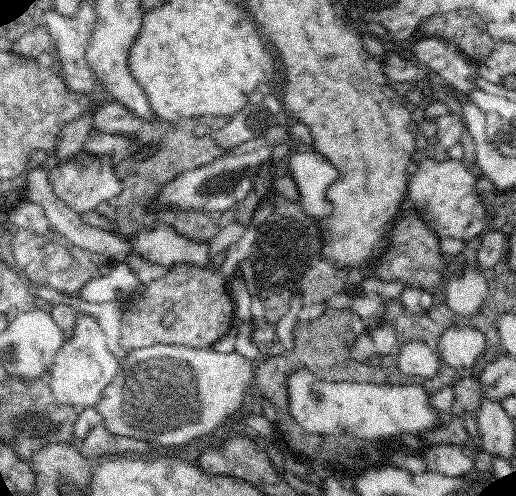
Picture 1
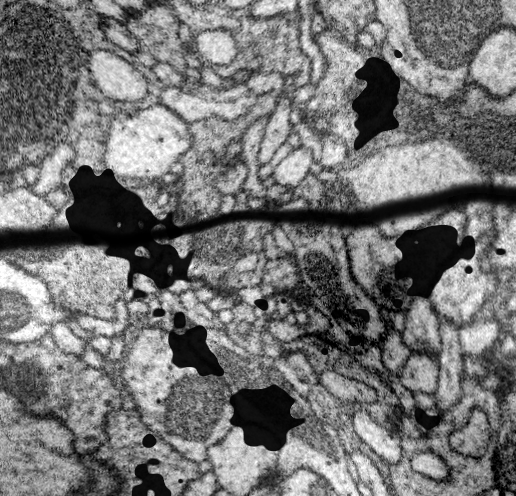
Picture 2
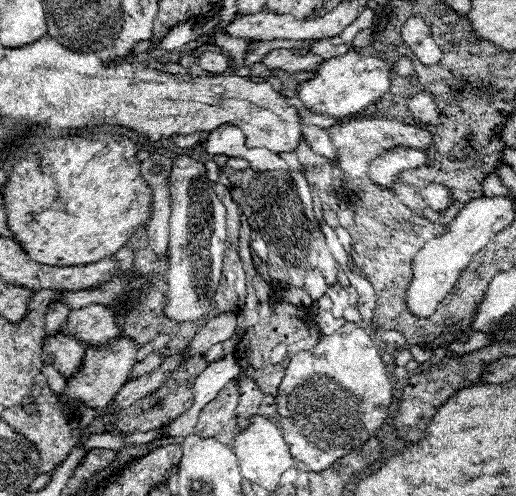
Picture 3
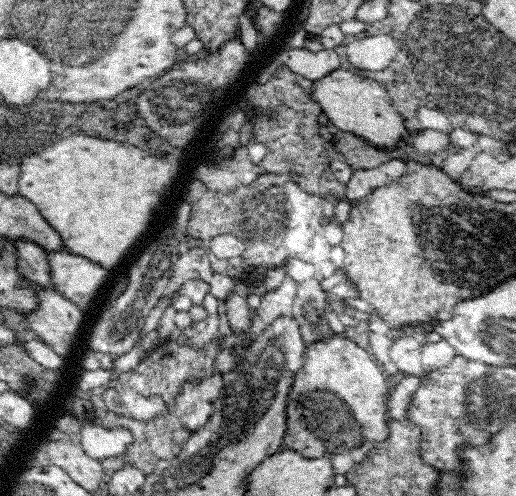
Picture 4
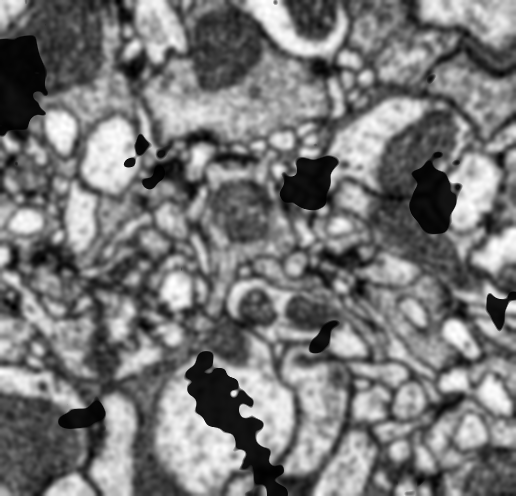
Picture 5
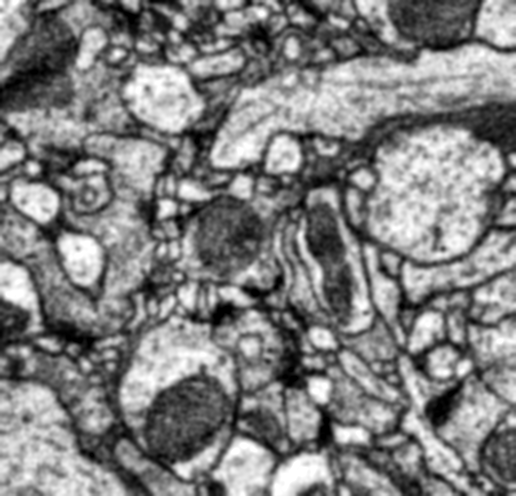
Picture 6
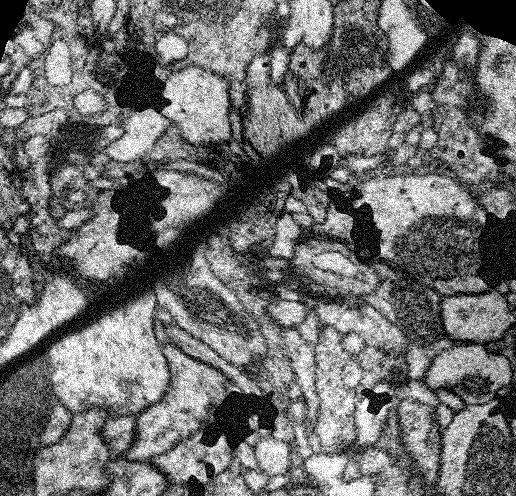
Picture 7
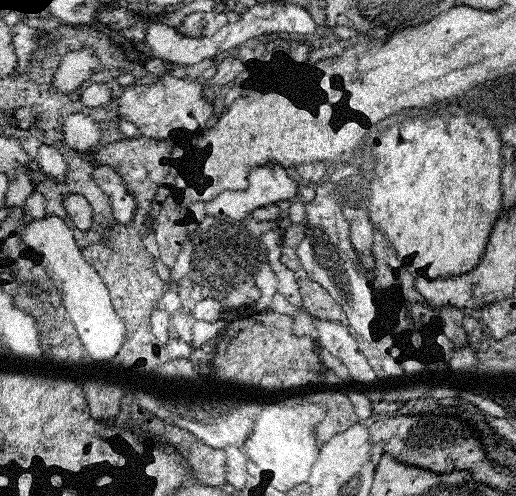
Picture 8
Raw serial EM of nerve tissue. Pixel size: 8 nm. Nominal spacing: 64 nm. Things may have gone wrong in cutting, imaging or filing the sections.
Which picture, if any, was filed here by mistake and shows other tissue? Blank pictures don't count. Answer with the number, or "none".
none

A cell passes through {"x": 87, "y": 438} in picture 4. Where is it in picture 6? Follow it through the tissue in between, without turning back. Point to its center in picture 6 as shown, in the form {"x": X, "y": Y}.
{"x": 357, "y": 436}

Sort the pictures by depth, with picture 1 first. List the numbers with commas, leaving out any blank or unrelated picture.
1, 8, 3, 6, 7, 5, 2, 4

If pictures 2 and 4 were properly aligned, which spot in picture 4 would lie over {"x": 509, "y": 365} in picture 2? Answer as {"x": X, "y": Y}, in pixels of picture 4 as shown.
{"x": 18, "y": 378}

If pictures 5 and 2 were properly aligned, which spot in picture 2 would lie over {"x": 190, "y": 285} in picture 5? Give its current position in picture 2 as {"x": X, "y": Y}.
{"x": 283, "y": 184}

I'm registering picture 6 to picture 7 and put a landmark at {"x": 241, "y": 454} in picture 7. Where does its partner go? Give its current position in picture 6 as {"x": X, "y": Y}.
{"x": 461, "y": 337}

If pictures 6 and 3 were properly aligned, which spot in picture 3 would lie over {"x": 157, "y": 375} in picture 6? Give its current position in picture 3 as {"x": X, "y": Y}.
{"x": 357, "y": 378}

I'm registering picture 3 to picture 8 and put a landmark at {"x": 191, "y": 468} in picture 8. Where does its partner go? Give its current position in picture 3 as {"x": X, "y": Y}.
{"x": 336, "y": 491}

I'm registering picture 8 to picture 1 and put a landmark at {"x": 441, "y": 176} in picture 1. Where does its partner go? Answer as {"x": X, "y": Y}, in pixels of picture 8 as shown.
{"x": 195, "y": 99}

